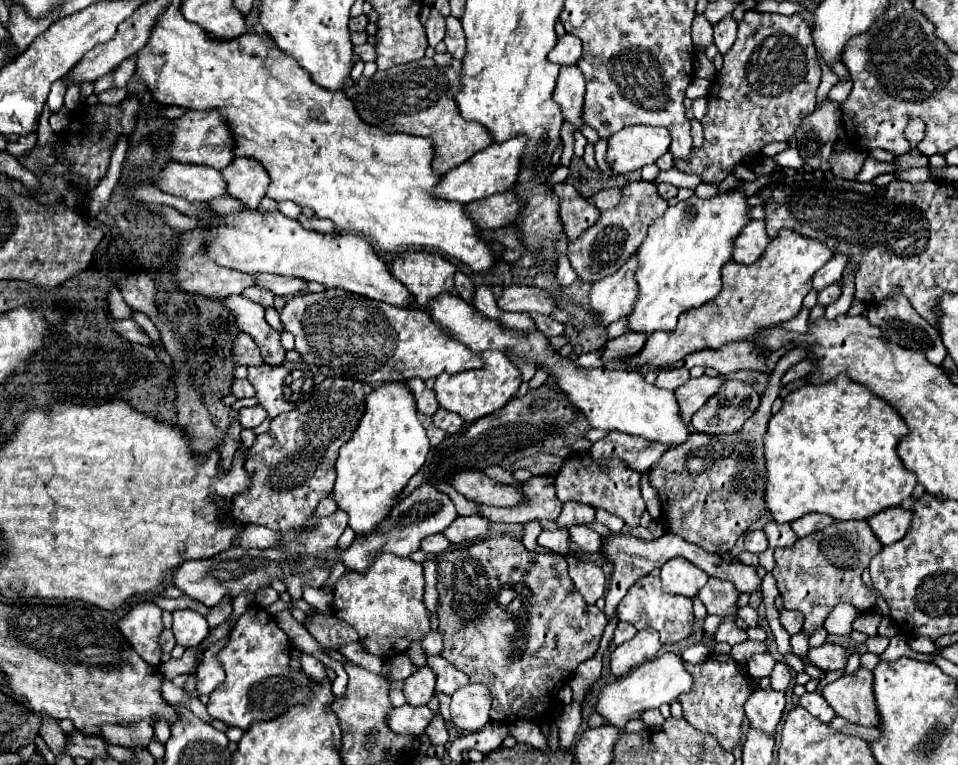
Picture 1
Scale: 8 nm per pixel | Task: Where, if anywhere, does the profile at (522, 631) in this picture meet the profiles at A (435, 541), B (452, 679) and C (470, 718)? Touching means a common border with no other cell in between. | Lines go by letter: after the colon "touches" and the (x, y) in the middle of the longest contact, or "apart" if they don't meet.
A: touches (444, 551)
B: touches (456, 667)
C: touches (489, 691)

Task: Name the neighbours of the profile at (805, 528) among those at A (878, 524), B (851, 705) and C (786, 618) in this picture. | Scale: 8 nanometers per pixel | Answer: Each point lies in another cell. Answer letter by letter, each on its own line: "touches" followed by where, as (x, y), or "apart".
A: apart
B: apart
C: apart

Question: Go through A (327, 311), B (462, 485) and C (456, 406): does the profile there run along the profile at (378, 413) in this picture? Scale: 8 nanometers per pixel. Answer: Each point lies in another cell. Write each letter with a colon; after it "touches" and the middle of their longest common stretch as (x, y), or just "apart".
A: touches (388, 381)
B: apart
C: apart

